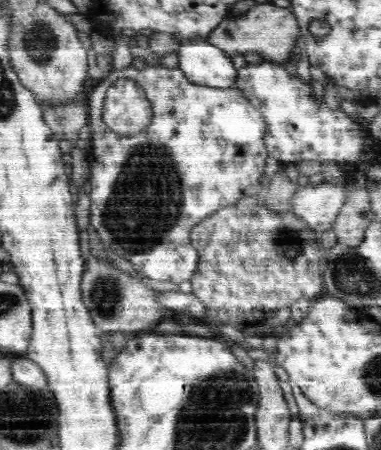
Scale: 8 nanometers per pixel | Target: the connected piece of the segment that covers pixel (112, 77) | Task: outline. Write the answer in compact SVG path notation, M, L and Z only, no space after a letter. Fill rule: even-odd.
M146 66L144 70L139 70L136 67L124 68L124 70L113 70L108 73L92 92L92 96L88 99L89 105L89 126L91 128L91 148L88 154L88 162L90 162L91 191L91 224L92 228L99 234L103 246L108 246L114 254L118 254L120 258L129 260L135 270L143 276L152 278L152 280L171 280L176 284L180 284L185 280L191 280L192 275L197 270L198 251L190 243L190 232L196 224L200 224L202 220L219 211L222 207L227 207L236 204L238 200L252 195L263 195L265 189L260 185L260 177L264 174L266 159L268 158L267 148L264 142L264 135L267 127L265 120L262 118L262 113L254 107L243 95L240 90L234 86L221 90L220 88L212 88L205 85L198 85L189 82L184 76L184 72L177 67ZM129 78L134 80L144 91L148 101L152 104L152 122L146 130L138 134L124 137L112 131L104 122L102 112L107 98L108 90L115 84L117 79Z

